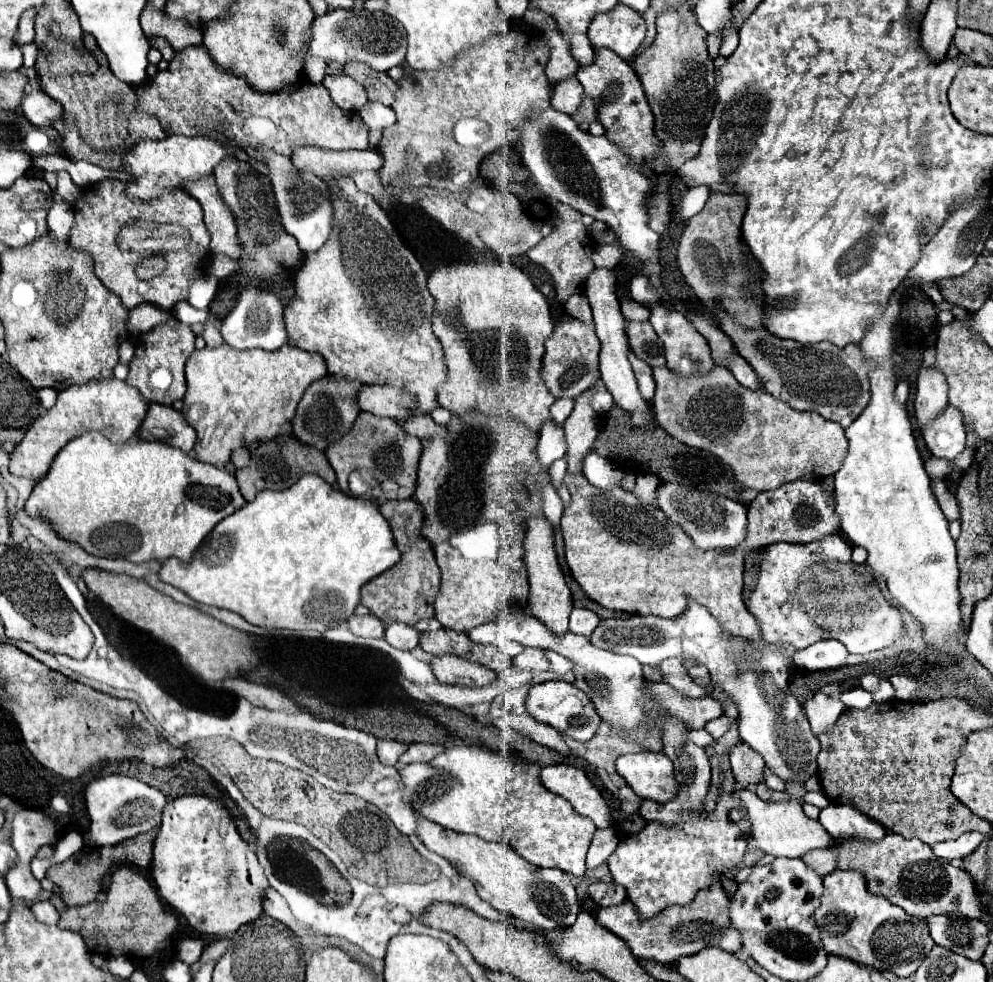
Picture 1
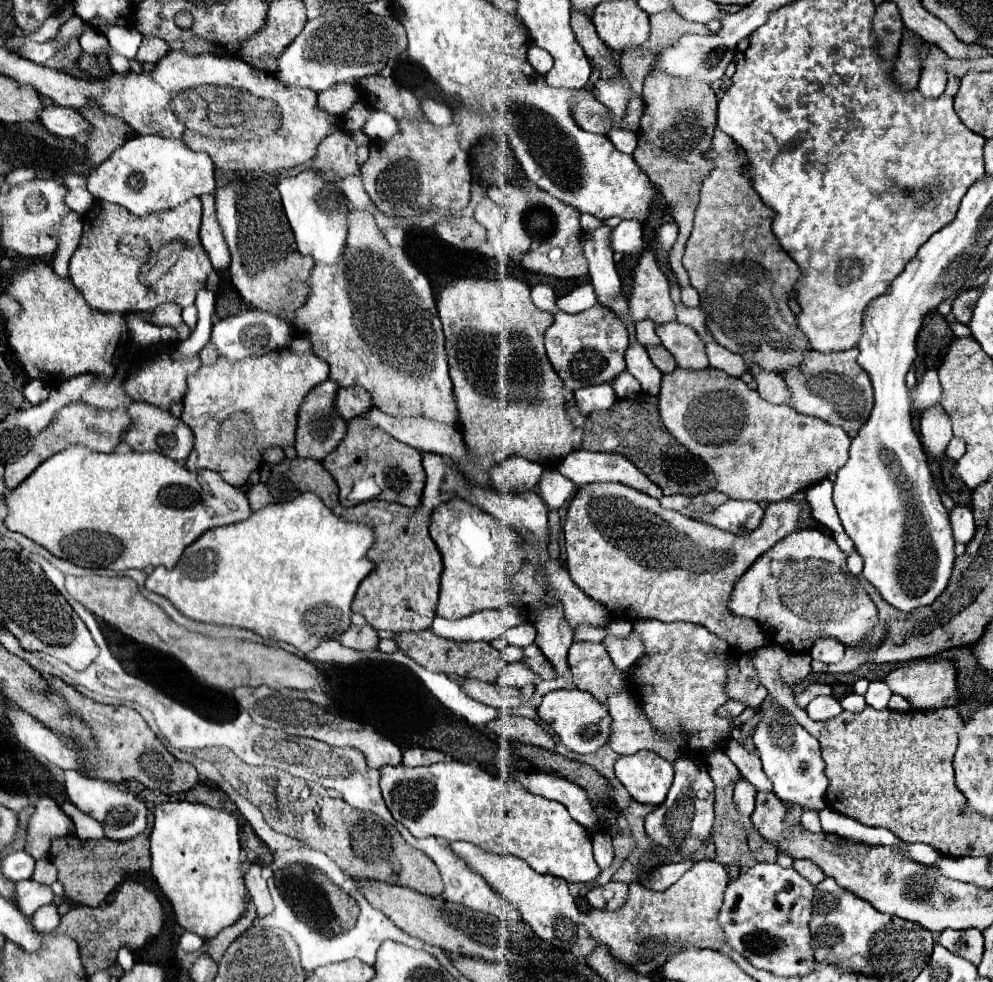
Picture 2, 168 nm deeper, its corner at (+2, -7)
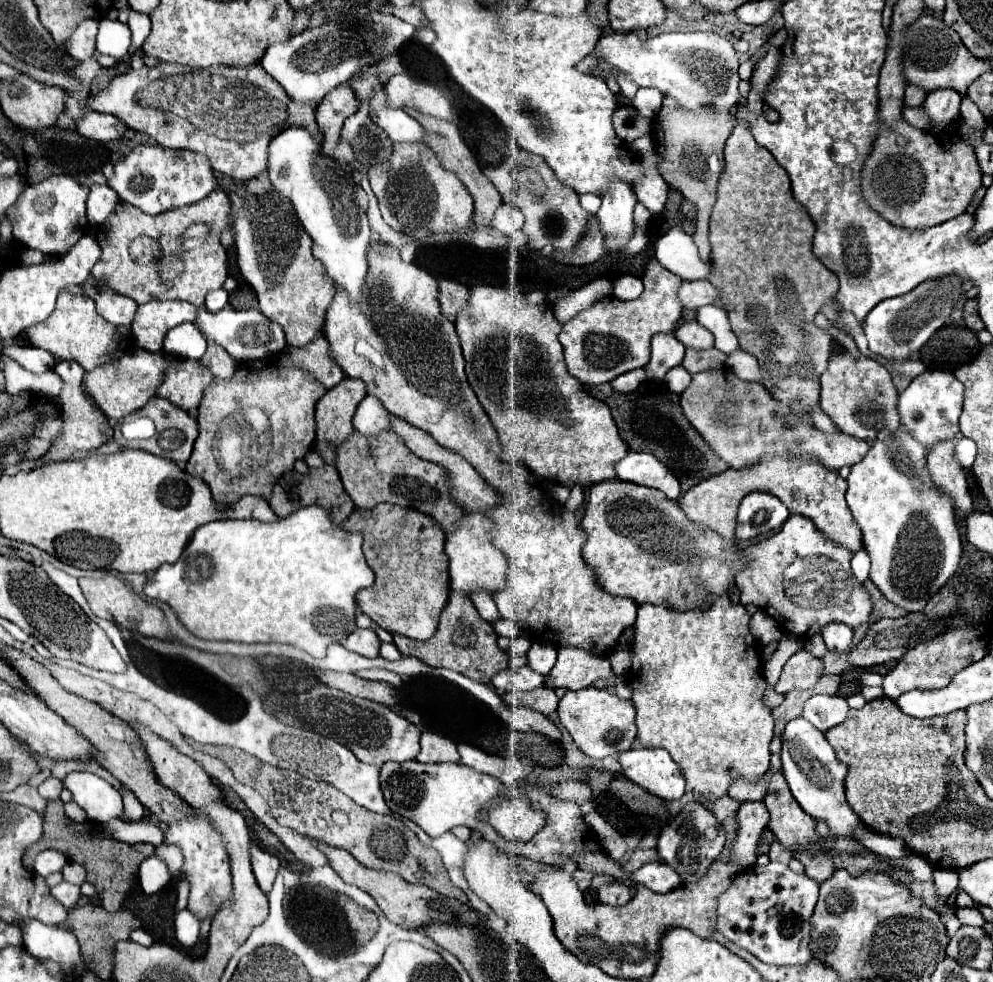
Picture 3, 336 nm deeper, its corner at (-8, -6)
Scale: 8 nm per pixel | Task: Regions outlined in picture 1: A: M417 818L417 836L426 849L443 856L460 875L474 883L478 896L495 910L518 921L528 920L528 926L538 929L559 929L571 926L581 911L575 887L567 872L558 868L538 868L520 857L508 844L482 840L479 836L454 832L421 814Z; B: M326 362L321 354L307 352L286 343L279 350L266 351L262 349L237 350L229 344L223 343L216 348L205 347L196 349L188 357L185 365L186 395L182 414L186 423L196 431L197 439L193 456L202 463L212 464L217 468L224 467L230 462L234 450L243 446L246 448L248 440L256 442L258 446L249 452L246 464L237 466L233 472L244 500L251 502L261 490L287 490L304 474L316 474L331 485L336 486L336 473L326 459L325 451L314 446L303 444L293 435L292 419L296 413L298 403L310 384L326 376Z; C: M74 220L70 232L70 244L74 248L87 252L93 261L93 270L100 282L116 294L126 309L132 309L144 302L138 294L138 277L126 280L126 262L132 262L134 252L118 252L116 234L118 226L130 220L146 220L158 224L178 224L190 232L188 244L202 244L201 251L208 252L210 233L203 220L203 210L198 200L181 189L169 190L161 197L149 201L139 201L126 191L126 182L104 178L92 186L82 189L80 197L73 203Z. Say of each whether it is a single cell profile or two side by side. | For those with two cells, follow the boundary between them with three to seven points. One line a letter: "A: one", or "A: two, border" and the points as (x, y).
A: one
B: two, border (292, 435), (280, 434), (261, 440)
C: one

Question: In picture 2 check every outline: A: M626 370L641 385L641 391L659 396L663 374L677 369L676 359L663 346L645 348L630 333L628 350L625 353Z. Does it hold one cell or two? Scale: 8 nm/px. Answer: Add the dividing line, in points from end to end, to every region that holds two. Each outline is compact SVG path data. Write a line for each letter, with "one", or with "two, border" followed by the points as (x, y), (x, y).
A: two, border (647, 348), (646, 352), (649, 359), (663, 373)

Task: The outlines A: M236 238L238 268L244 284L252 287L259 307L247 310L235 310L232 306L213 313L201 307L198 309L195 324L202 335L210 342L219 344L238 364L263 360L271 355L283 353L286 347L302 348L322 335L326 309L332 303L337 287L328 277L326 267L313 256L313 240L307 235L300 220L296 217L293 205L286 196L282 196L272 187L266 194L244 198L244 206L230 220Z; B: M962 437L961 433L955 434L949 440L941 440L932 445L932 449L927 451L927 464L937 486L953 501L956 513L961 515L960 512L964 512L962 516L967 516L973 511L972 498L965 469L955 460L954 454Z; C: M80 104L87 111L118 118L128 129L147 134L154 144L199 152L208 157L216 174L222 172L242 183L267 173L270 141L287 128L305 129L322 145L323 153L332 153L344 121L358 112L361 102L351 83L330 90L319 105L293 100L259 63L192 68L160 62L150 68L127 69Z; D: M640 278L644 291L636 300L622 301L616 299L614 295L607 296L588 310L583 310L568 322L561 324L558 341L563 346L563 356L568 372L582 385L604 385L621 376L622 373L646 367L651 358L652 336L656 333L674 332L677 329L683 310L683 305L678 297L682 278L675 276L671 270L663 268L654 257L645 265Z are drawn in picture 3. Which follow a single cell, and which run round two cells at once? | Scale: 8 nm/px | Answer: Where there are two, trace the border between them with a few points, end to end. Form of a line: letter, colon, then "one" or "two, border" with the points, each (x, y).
A: two, border (258, 307), (266, 316), (274, 319), (281, 326), (287, 346)
B: one
C: two, border (317, 105), (314, 116), (323, 136), (324, 141), (322, 145)
D: one

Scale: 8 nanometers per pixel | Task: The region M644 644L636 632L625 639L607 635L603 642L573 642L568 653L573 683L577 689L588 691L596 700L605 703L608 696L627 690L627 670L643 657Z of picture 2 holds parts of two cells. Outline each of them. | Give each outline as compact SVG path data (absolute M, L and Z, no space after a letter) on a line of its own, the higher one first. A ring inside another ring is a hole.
M632 632L625 639L607 635L603 643L617 670L627 672L629 668L635 666L640 657L643 657L644 644L636 632Z
M573 642L568 653L573 683L605 703L608 696L627 690L627 672L617 670L603 642Z

